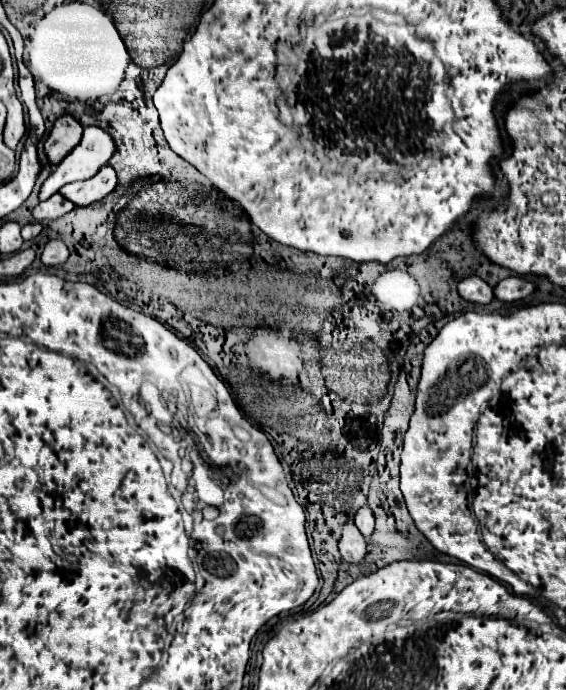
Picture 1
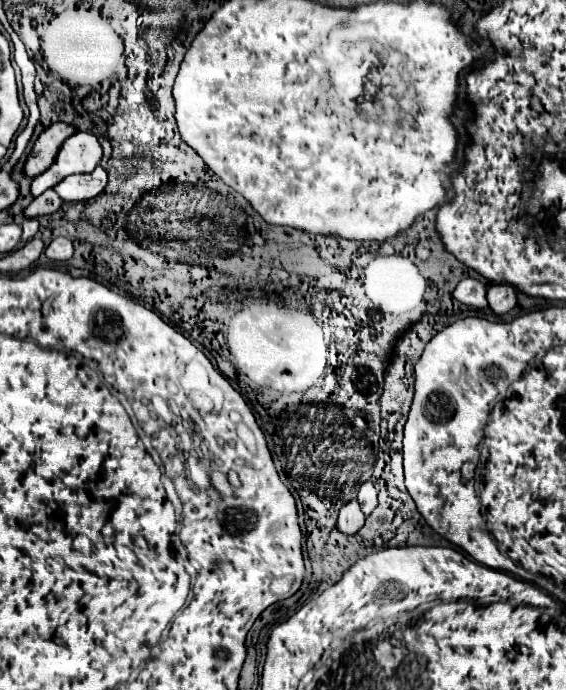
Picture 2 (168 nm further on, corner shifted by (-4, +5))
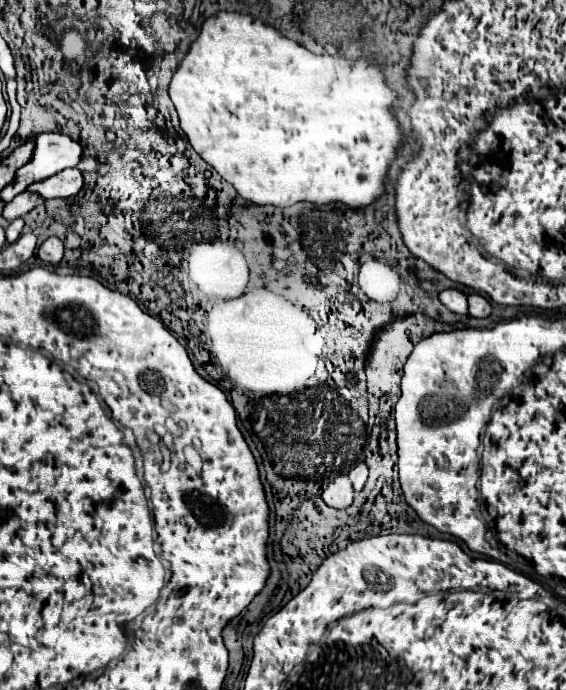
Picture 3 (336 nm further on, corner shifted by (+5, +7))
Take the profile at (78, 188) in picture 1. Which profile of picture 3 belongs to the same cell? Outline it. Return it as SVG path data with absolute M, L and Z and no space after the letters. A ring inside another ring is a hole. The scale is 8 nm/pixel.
M78 168L62 170L50 178L30 184L26 190L40 194L42 198L70 198L76 196L82 188L82 172Z

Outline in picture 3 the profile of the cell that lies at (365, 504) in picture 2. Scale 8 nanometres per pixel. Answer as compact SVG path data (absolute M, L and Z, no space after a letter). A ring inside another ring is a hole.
M358 462L358 464L348 472L348 476L350 476L352 484L354 484L354 490L360 492L360 490L364 488L366 480L368 480L368 466L366 466L366 462Z

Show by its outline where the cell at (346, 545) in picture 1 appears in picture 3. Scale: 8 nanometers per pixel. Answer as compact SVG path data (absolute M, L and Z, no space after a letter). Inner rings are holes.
M338 474L334 476L326 488L322 490L322 500L332 506L332 508L348 508L354 500L354 490L352 490L352 482L346 474Z

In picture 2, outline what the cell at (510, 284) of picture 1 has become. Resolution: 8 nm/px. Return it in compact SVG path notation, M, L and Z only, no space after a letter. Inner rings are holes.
M491 284L487 290L487 302L495 314L505 314L517 304L517 290L511 284Z

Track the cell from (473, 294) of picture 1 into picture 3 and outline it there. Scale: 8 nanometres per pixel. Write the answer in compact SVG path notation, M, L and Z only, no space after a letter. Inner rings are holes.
M456 288L442 290L438 298L440 298L440 302L442 302L450 312L454 312L454 314L464 316L464 314L468 312L468 300L466 300L466 296L464 296L460 290L456 290Z

